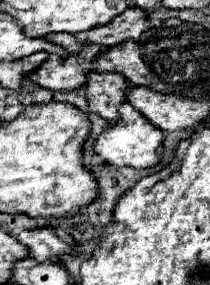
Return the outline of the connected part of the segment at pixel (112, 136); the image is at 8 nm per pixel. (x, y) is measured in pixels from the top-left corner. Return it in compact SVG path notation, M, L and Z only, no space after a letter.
M124 101L124 105L120 105L118 113L120 113L120 119L116 123L108 125L96 137L92 151L96 155L100 155L108 165L114 165L114 167L130 165L130 167L136 167L136 169L146 169L146 167L156 165L158 163L156 149L162 143L162 131L158 127L154 127L152 123L148 123L146 117L140 111L136 111L128 101Z

